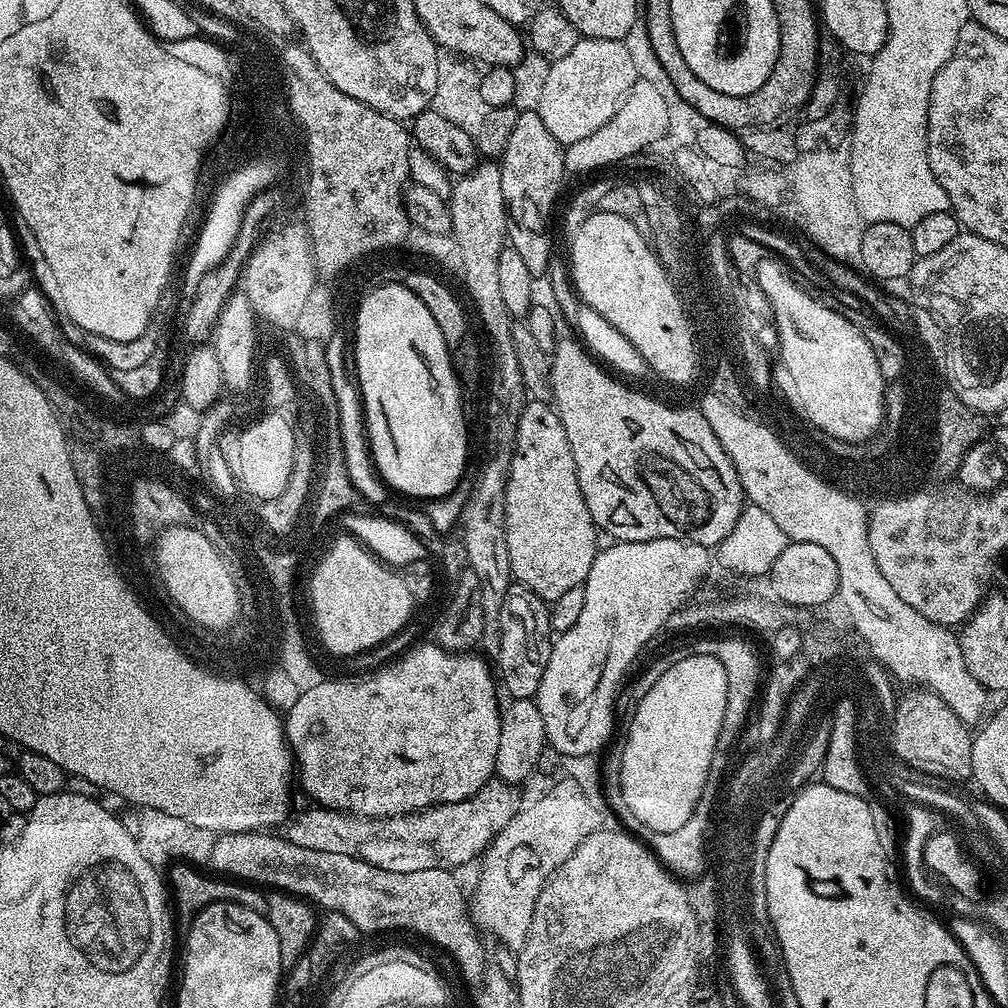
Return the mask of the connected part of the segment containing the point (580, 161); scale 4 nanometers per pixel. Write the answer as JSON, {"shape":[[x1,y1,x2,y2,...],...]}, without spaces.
{"shape":[[645,76,638,78,610,121,590,136,565,147,564,169,567,173,576,174,579,170,595,166,595,163,606,161,616,154,634,156,640,151,636,144,639,144,641,149,653,147,654,143,665,136,669,126,670,108,665,96]]}

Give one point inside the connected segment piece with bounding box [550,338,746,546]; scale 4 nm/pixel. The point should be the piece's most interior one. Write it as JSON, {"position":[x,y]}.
{"position":[647,471]}

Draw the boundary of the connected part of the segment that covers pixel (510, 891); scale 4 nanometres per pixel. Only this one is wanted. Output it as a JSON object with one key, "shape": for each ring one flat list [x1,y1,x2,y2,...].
{"shape":[[573,782,565,783,554,785,545,796,538,797,533,804,525,803,516,816,500,828,499,834,488,844,488,849,479,861,480,877,476,880,476,889,470,892,468,915,473,916,479,924,484,924,484,927,499,933,506,941,506,945,510,946,512,953,519,952,520,947,526,942,536,899,544,889,548,877,562,866,562,862,566,862,570,854,574,854,574,850,578,850,585,836,601,827,601,809,596,808,586,798,582,788]]}

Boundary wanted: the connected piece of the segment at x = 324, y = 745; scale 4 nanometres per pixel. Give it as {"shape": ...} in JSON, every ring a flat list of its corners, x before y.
{"shape":[[435,642,424,644,413,652,405,654,401,660,372,672,369,676,352,676,349,680,332,680,325,678,317,687,302,693,298,702,286,712,284,734,288,738,288,747,292,749,298,772,304,775,304,788,308,791,309,801,321,808,351,814,361,818,383,818,409,812,419,812,421,808,432,808,435,804,449,804,470,798,483,784,493,779,495,759,498,758,498,740,502,704,496,701,498,684,494,672,477,654,453,652,445,654]]}

